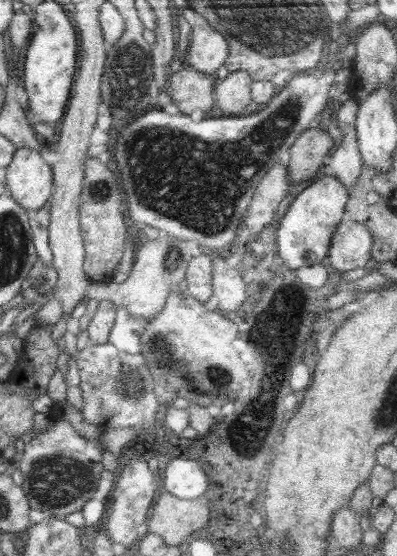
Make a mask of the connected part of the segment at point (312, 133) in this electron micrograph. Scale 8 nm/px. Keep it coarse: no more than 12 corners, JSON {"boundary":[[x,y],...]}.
{"boundary":[[317,124],[289,149],[292,183],[315,175],[336,145]]}

